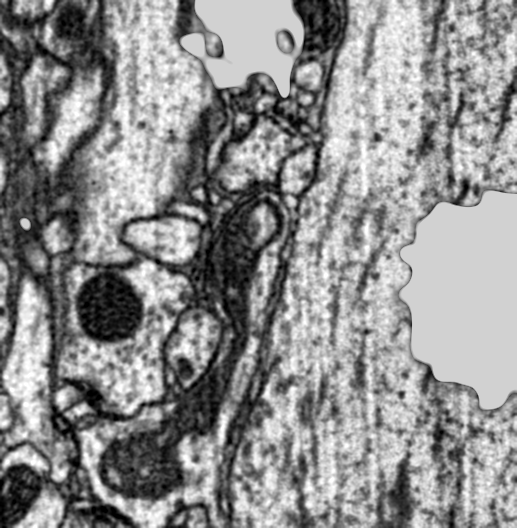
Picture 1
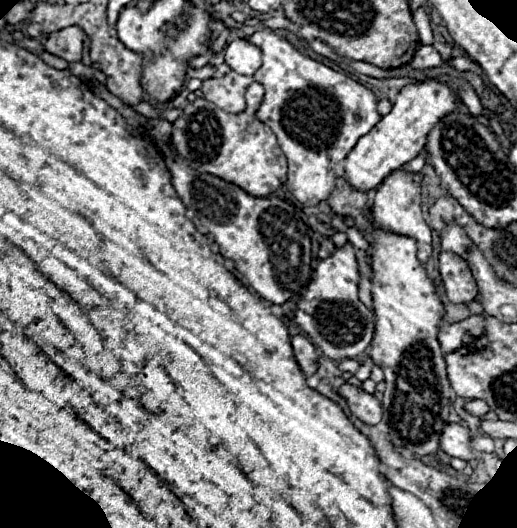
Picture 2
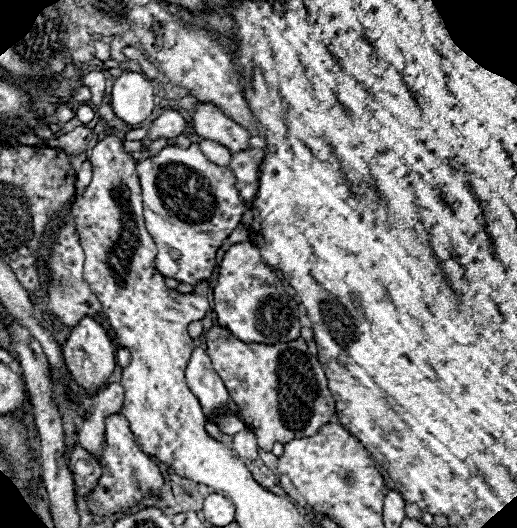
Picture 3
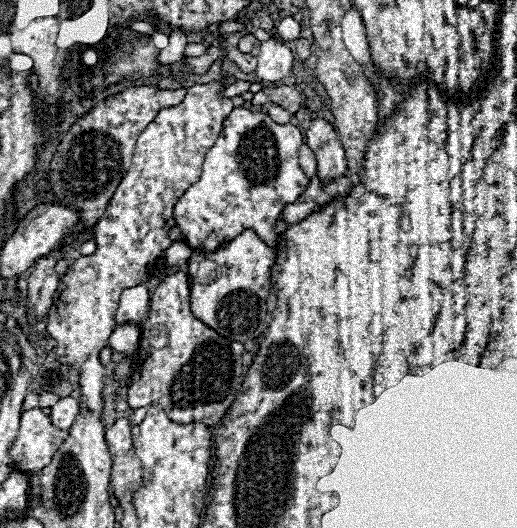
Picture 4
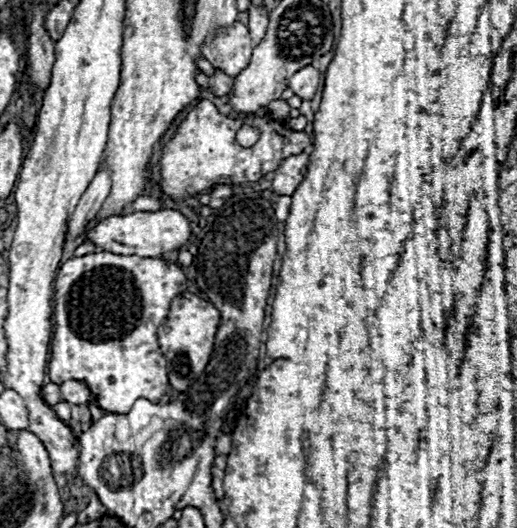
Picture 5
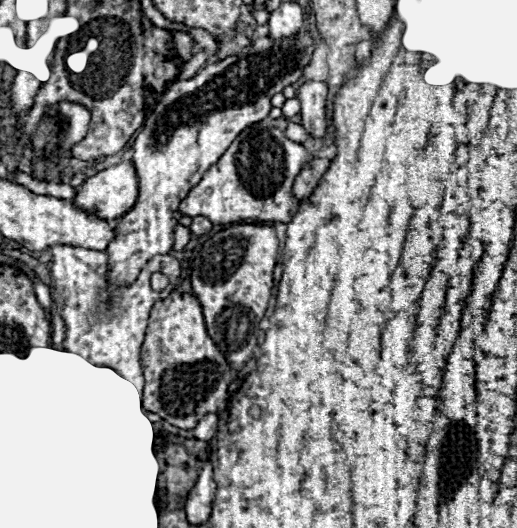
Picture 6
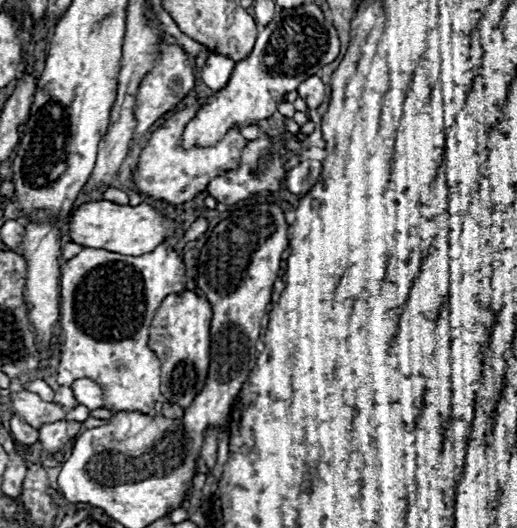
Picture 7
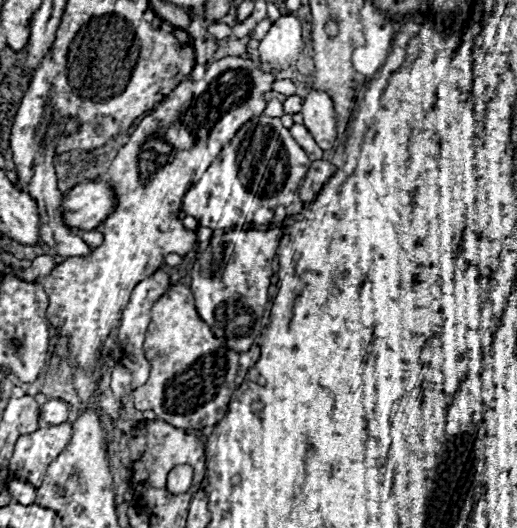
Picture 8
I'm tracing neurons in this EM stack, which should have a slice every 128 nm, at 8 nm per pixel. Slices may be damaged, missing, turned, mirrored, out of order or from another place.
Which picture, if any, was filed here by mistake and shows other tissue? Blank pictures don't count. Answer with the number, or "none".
none

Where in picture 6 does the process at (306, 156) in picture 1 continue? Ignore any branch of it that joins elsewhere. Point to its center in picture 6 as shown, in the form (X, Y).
(310, 176)

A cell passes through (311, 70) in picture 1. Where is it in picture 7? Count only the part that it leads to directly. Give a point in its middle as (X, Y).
(313, 90)

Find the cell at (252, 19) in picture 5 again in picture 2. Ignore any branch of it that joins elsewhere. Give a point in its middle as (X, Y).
(500, 430)

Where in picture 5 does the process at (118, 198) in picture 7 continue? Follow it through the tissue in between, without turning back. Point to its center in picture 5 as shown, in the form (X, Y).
(143, 204)

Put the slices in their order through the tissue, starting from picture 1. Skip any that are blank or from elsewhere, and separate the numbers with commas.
1, 5, 7, 2, 6, 8, 3, 4

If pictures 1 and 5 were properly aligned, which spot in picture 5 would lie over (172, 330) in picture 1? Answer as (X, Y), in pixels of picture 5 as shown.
(171, 326)

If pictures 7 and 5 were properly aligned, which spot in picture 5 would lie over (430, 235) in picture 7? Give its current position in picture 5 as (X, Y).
(426, 230)

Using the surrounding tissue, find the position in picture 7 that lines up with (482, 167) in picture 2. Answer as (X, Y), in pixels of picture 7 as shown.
(52, 138)

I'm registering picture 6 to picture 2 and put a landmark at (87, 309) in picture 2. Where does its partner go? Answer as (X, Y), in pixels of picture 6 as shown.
(395, 377)

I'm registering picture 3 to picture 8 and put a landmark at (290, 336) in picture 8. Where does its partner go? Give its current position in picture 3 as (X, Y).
(325, 298)

